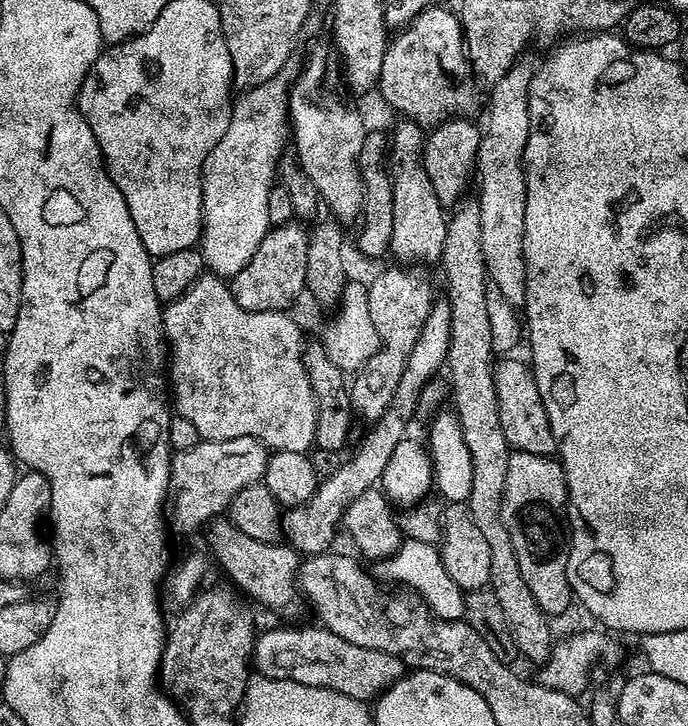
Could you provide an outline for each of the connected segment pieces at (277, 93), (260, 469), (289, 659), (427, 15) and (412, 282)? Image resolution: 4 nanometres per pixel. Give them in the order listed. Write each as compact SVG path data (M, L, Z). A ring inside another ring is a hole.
M285 66L276 75L258 86L241 91L232 105L230 126L226 126L226 134L218 141L218 146L210 150L204 163L202 178L202 206L204 207L204 223L200 230L198 251L204 260L205 269L211 275L231 278L254 258L254 250L262 246L262 238L266 238L270 218L270 190L278 180L278 165L281 156L285 155L284 143L290 140L290 113L288 110L288 90L294 72Z
M253 436L220 440L201 440L190 450L177 452L171 464L170 516L178 529L196 532L223 515L238 490L259 483L265 474L270 452Z
M272 628L269 632L261 631L256 637L256 645L252 651L252 663L255 671L261 676L269 676L272 680L293 680L302 686L314 686L334 690L338 694L346 694L355 700L375 701L380 693L386 691L394 682L398 682L406 674L406 667L401 657L394 652L370 646L354 646L354 642L346 642L346 638L338 638L328 628Z
M443 6L425 8L389 39L378 92L401 117L421 126L463 117L472 108L470 61L464 47L460 18ZM469 76L469 77L468 77Z
M396 266L400 268L384 268L372 284L367 285L370 302L370 318L374 322L374 330L378 330L380 349L374 358L363 364L359 372L350 380L352 394L352 411L366 422L373 422L390 406L390 398L402 379L402 370L406 366L406 358L410 350L414 350L414 342L418 342L418 334L422 322L430 314L434 303L432 284L423 276L416 266Z

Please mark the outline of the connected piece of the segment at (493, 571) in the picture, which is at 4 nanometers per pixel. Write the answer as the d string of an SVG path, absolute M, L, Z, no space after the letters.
M472 198L461 199L460 203L455 205L451 209L448 216L448 229L446 230L446 242L442 246L442 254L440 255L439 263L444 264L444 276L448 279L448 293L446 293L446 299L448 305L452 307L452 329L450 330L450 346L448 347L448 359L446 361L446 379L450 385L450 400L451 403L456 403L454 407L454 415L457 420L460 421L460 429L462 430L462 438L466 442L466 450L470 450L470 458L472 459L472 469L474 470L474 478L472 479L472 486L470 488L470 494L466 501L466 507L470 518L474 522L474 526L478 526L478 530L482 530L482 534L486 537L486 542L490 545L490 578L487 582L487 587L494 594L494 598L498 598L498 602L502 606L502 614L506 614L506 622L508 623L508 629L510 634L514 638L516 643L517 653L522 657L525 656L533 666L539 666L544 663L544 660L549 654L552 653L552 645L554 643L554 635L552 636L552 628L550 623L550 617L547 612L543 612L538 606L538 602L534 602L534 594L530 594L530 586L526 586L526 581L522 578L522 570L518 570L518 558L514 555L514 542L510 542L510 530L506 526L506 522L502 518L502 494L506 490L506 466L510 466L510 458L512 452L508 447L508 439L506 434L502 430L502 422L500 421L500 407L498 406L498 398L496 397L496 391L494 390L494 378L492 373L494 371L494 349L491 342L490 334L490 321L487 314L487 298L490 293L490 281L488 279L488 271L484 265L484 255L482 254L482 214L480 213L479 199Z

